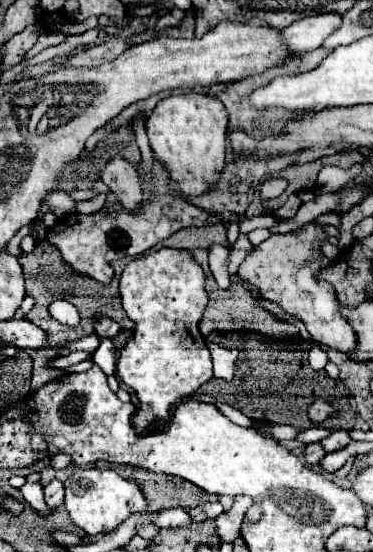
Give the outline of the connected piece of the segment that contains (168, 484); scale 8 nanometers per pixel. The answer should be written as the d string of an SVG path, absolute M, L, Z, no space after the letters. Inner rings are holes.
M98 462L96 466L98 468L112 468L122 478L136 482L140 486L148 506L154 512L164 510L164 508L174 508L174 506L194 508L194 506L202 506L206 502L218 500L216 494L208 494L202 488L198 488L196 484L182 480L178 476L158 474L158 472L136 468L136 466L120 466L120 464L108 464L108 462Z

